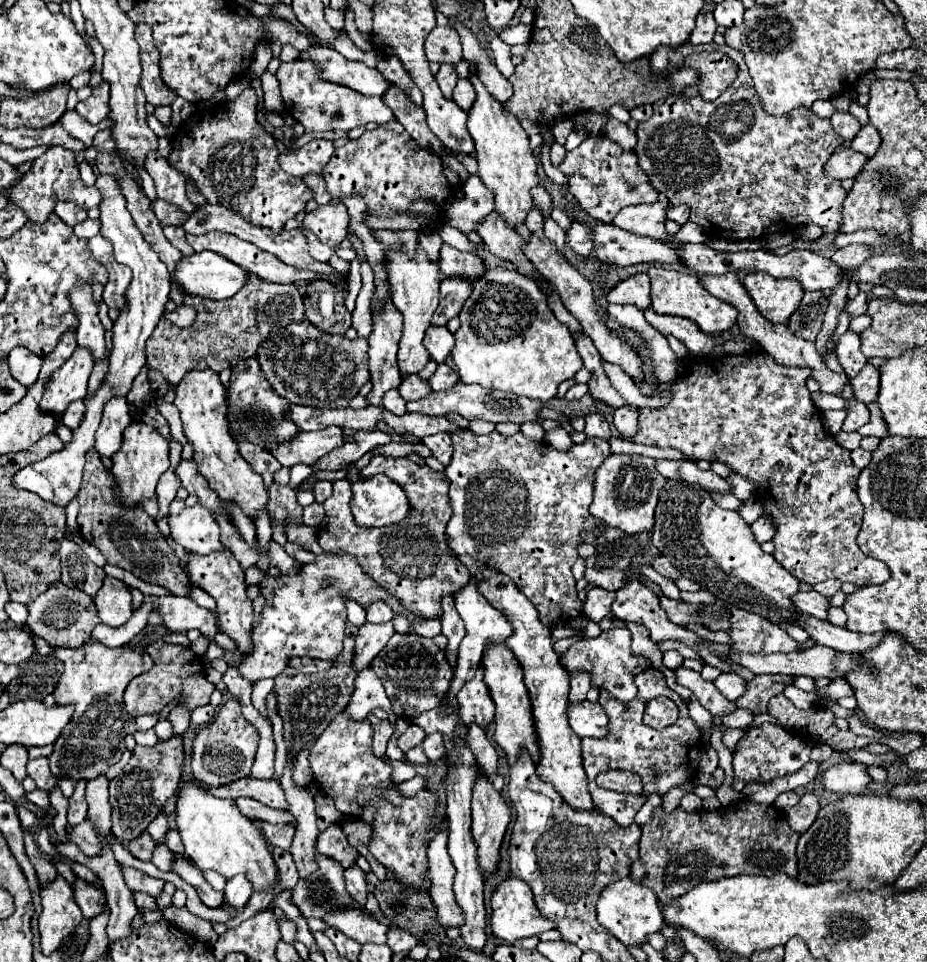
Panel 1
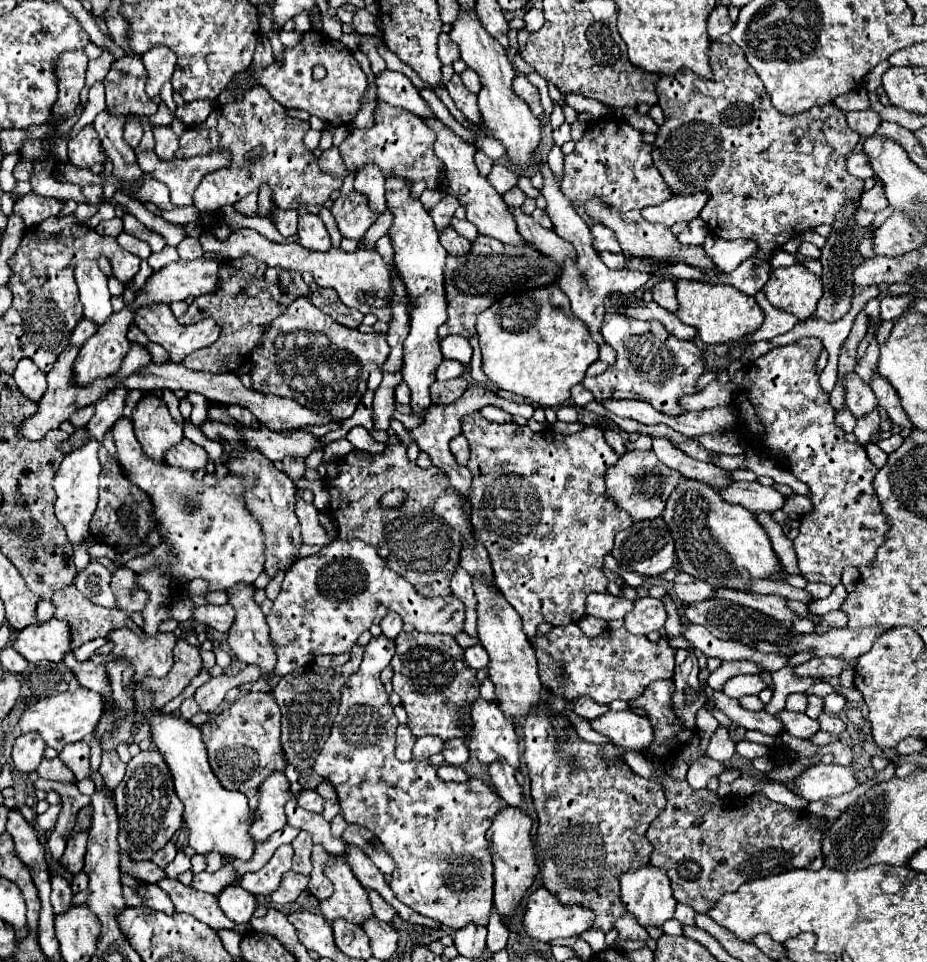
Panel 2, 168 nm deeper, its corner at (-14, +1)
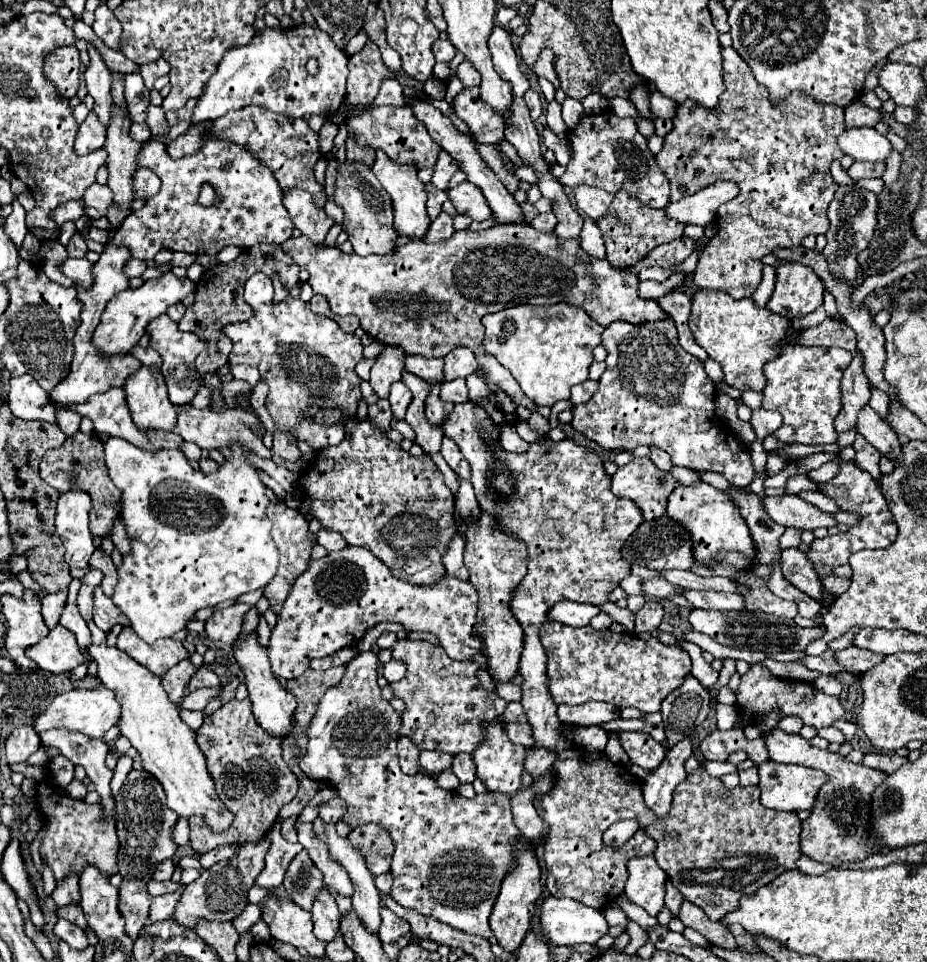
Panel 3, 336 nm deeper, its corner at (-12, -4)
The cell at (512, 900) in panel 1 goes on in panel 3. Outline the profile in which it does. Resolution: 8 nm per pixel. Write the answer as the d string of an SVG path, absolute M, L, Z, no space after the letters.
M547 897L541 903L541 929L551 945L593 945L607 933L609 925L603 911L573 899Z

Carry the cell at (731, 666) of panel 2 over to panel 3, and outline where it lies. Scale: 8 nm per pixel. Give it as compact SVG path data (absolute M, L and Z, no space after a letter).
M717 703L716 705L716 727L718 730L728 730L733 728L734 722L738 718L738 712L731 705Z

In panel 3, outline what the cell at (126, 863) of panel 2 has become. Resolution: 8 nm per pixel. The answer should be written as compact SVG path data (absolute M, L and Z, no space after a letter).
M155 879L149 881L149 893L151 893L153 897L163 895L163 893L171 893L171 891L175 891L177 887L179 887L179 883L173 883L173 881L155 881Z

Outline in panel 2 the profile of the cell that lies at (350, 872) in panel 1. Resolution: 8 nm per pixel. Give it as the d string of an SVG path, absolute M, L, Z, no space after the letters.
M369 890L369 902L371 902L371 908L373 908L373 914L383 920L383 922L391 922L395 918L395 910L375 892L375 890Z

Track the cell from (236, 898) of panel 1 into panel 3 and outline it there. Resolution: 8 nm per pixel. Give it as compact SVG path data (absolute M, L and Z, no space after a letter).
M275 821L273 829L267 833L271 839L271 849L265 857L265 869L257 877L255 885L263 889L277 889L283 883L287 865L301 851L301 843L289 843L281 835L281 823Z

